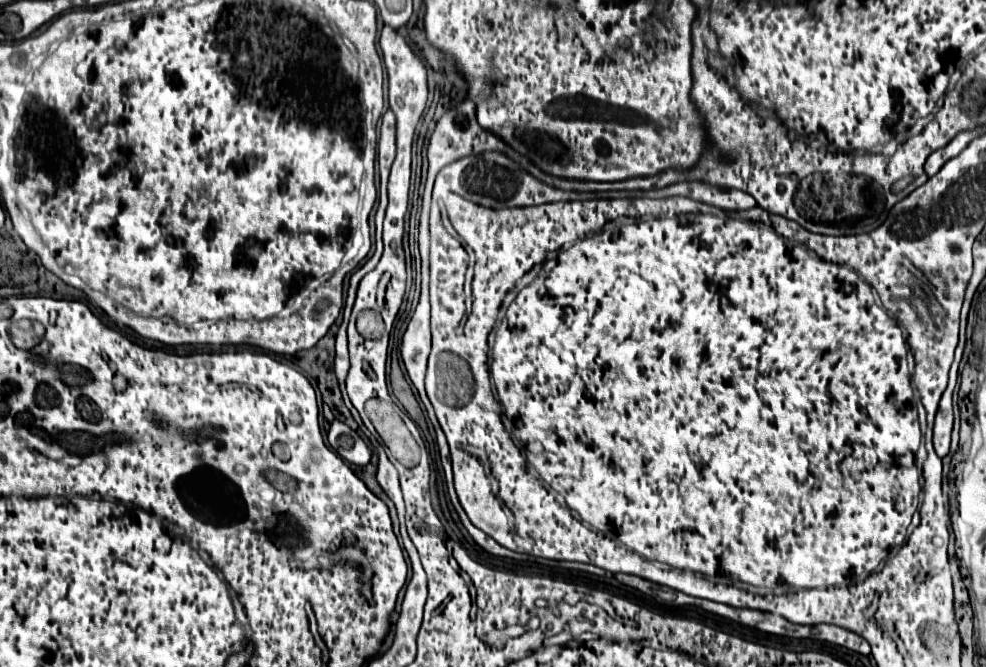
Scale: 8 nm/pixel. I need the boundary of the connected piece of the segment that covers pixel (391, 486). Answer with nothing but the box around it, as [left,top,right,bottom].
[375,443,405,521]

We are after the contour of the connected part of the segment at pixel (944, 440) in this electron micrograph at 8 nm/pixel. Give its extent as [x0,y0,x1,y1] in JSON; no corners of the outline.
[933,385,953,459]

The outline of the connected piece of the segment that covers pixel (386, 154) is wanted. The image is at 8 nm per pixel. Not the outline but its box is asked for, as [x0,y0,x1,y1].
[379,111,395,189]

